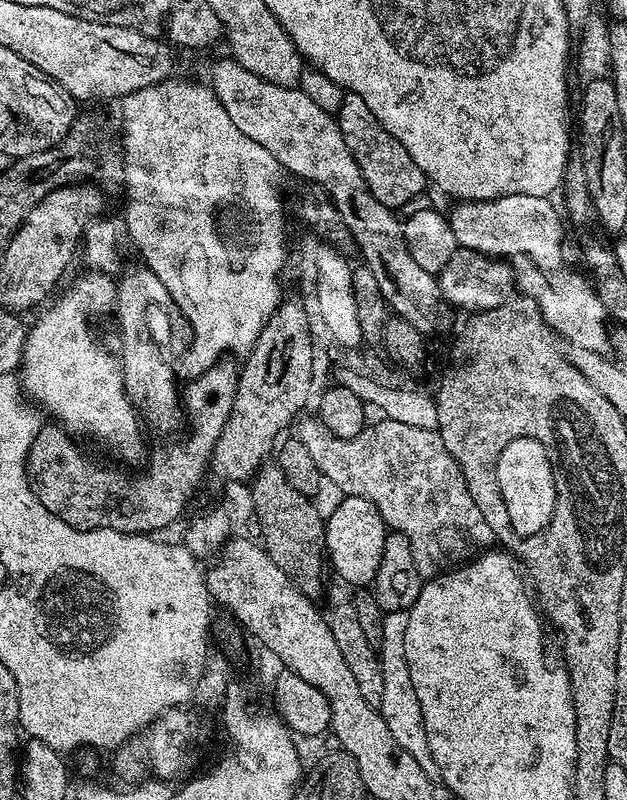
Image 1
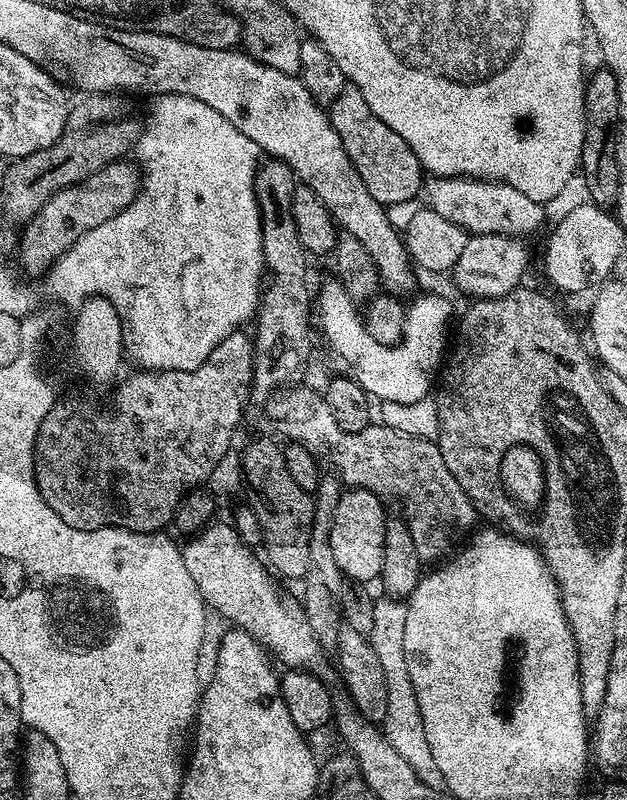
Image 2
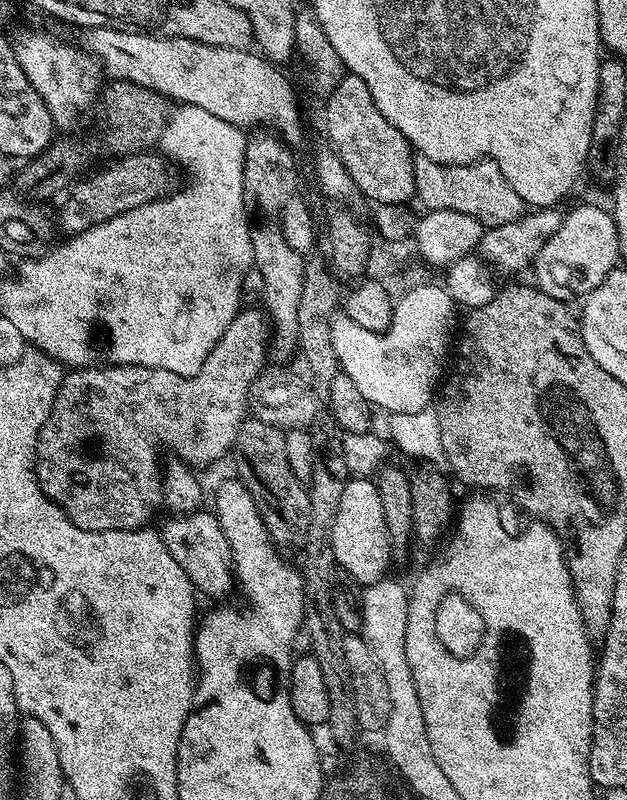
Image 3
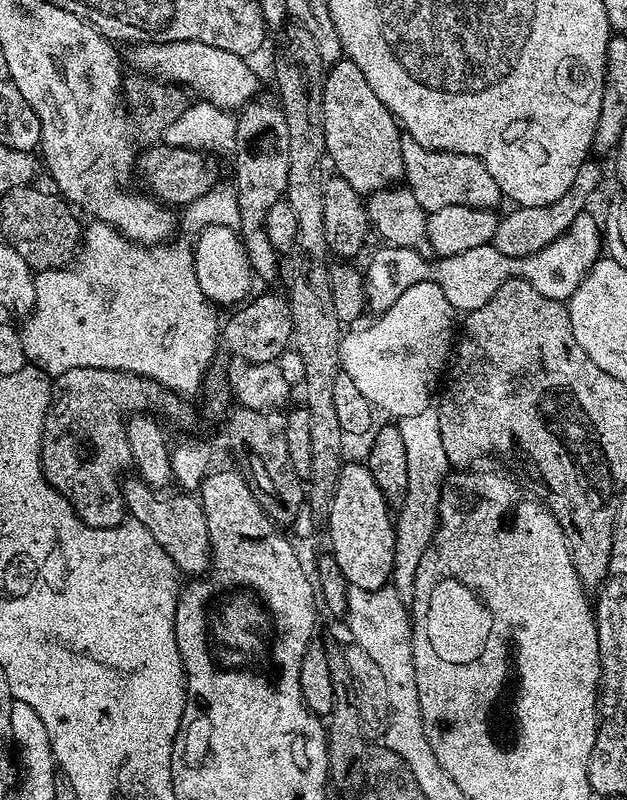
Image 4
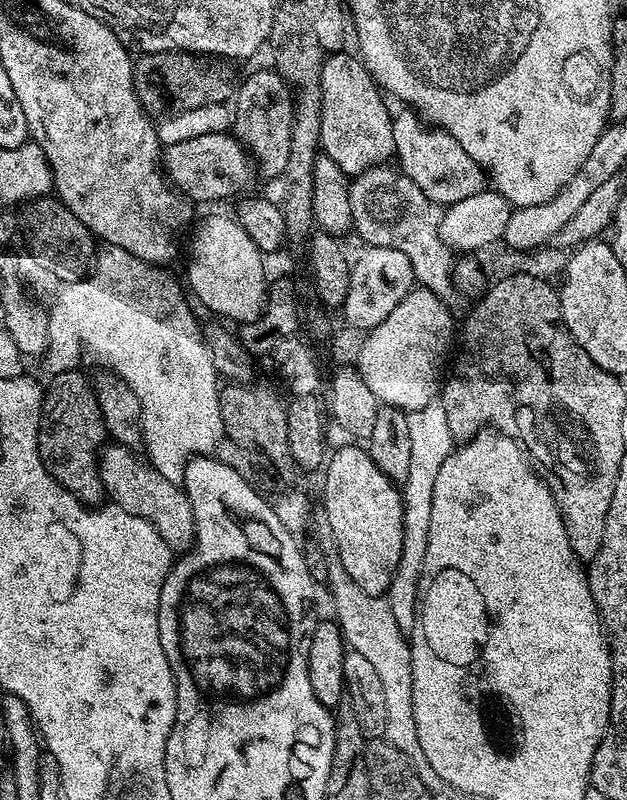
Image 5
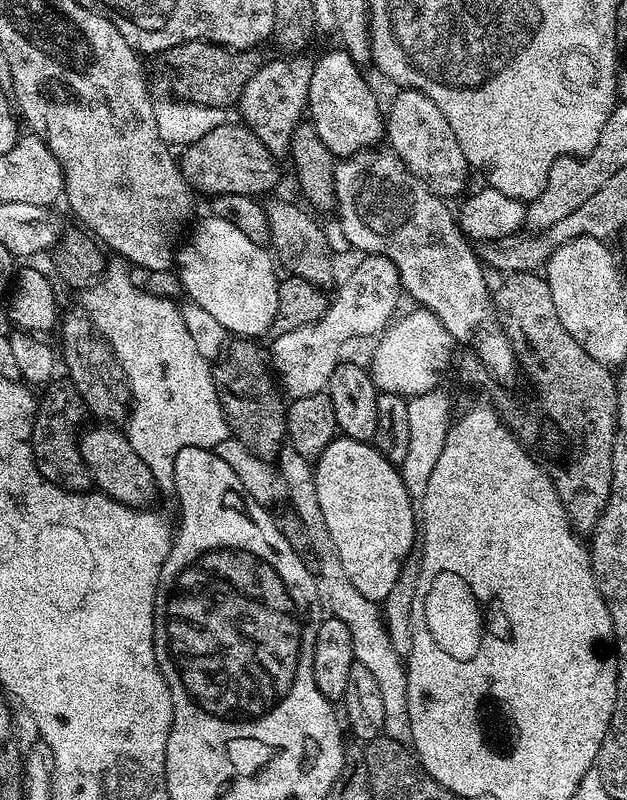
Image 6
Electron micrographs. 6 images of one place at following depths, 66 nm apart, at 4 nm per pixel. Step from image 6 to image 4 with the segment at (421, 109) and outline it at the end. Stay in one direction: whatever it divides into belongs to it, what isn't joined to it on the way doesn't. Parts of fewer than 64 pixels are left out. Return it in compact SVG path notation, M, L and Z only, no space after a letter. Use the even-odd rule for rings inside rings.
M401 135L403 183L413 192L419 206L425 212L437 212L446 206L474 206L475 208L499 209L502 193L490 170L478 158L457 152L439 152L423 148L414 138Z

